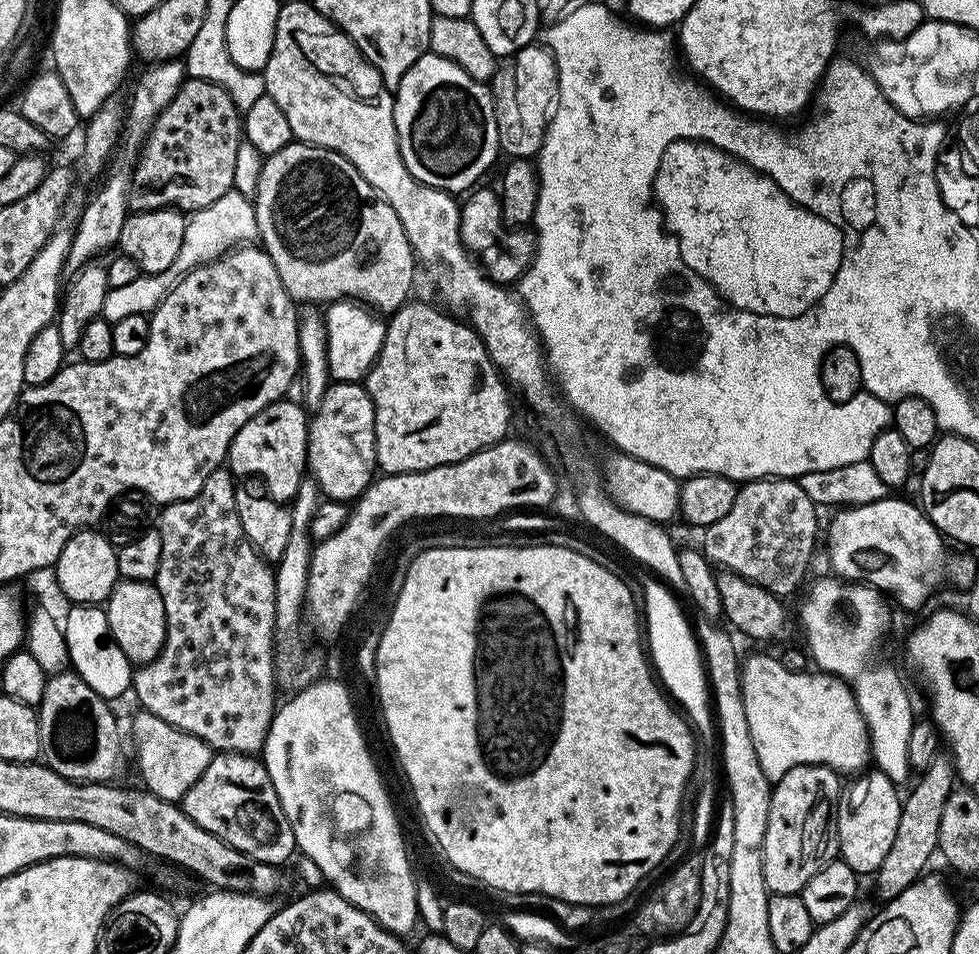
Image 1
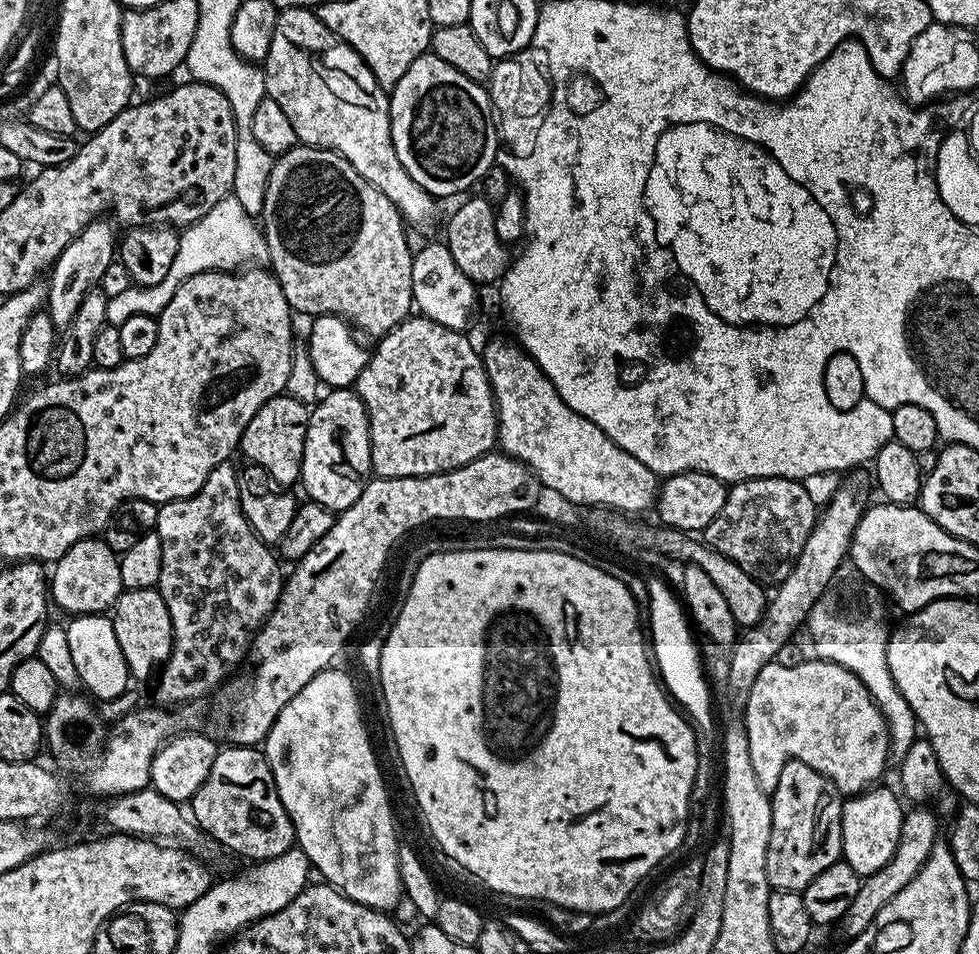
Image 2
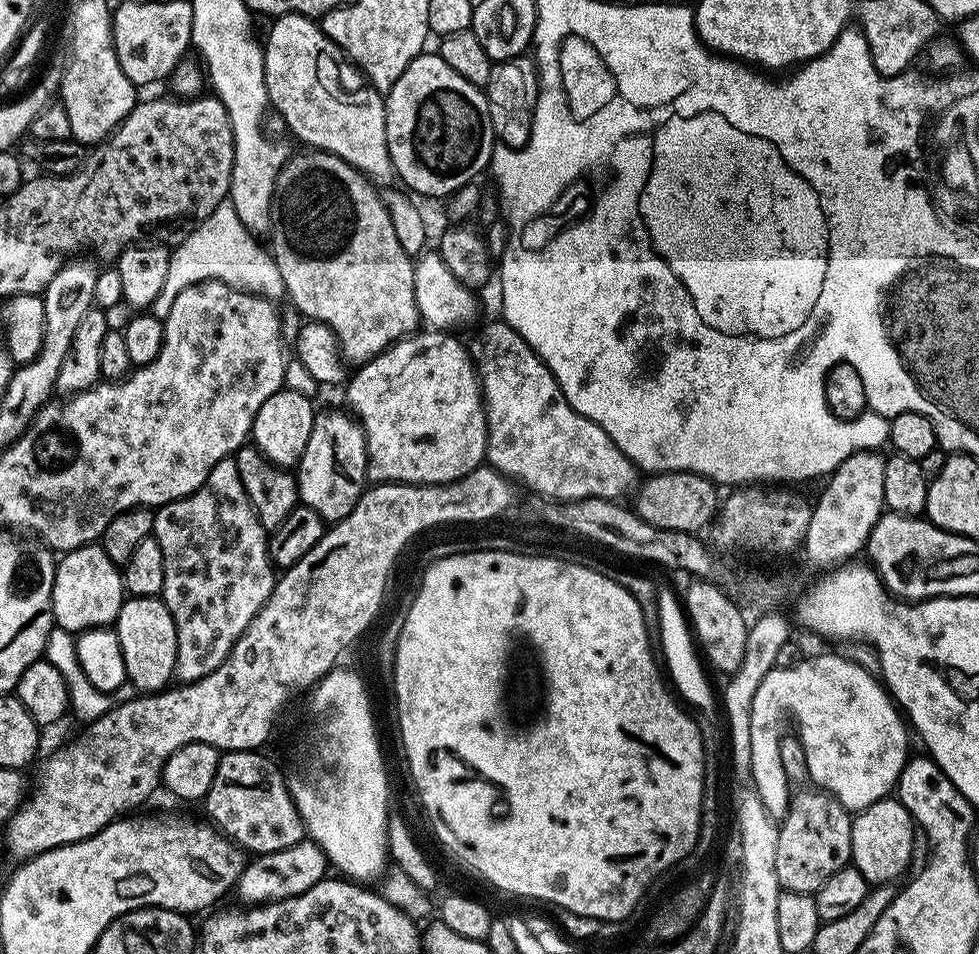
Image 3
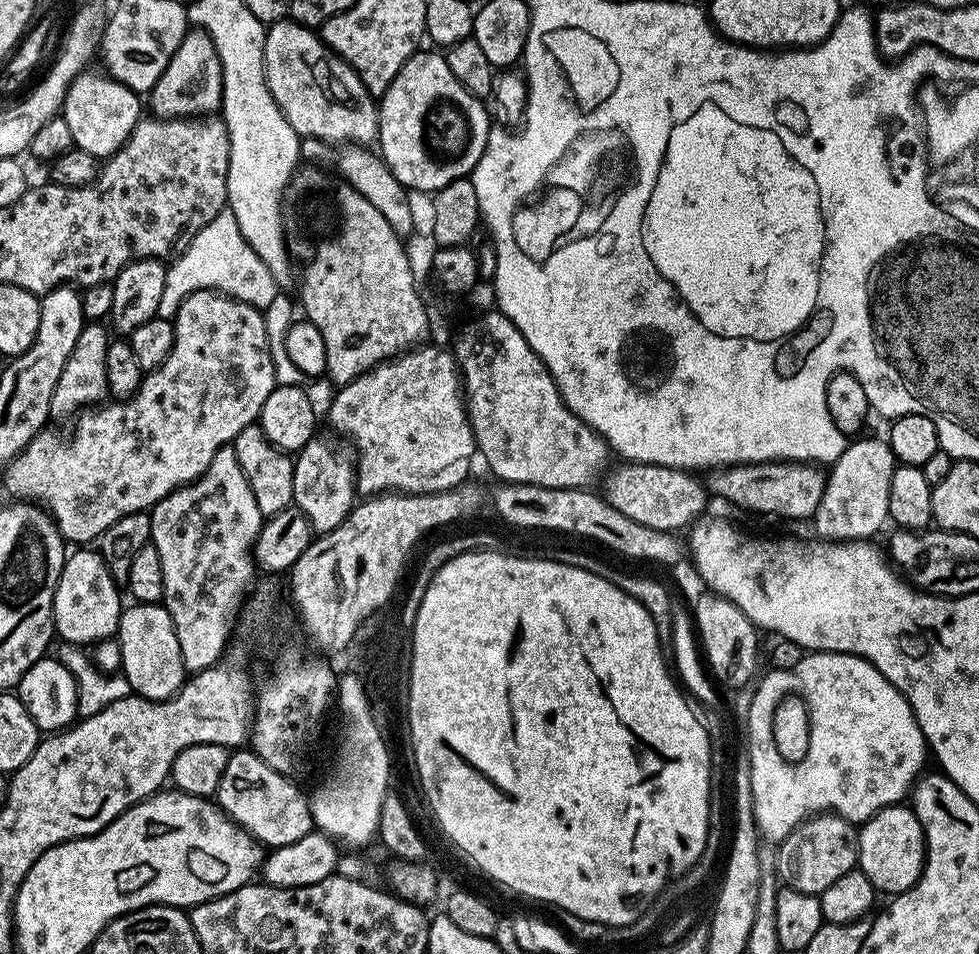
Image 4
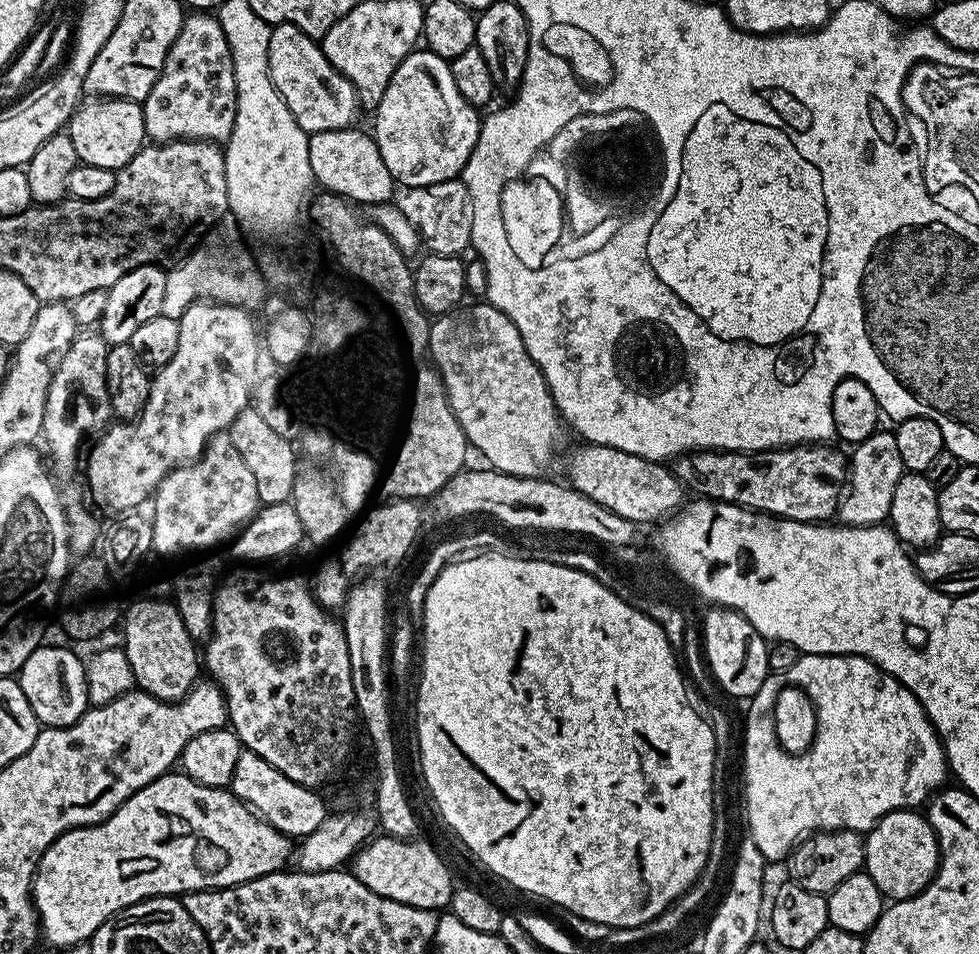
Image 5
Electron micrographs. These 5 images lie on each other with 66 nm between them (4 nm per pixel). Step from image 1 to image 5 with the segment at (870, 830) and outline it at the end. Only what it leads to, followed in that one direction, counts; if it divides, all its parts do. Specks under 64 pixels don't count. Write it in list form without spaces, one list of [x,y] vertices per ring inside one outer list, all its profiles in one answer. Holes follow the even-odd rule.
[[[905,810],[886,814],[872,827],[871,832],[867,833],[864,842],[863,871],[867,872],[870,878],[874,878],[874,886],[878,886],[878,890],[889,901],[895,902],[917,896],[936,877],[936,867],[939,864],[940,847],[936,835],[930,822],[919,811]]]

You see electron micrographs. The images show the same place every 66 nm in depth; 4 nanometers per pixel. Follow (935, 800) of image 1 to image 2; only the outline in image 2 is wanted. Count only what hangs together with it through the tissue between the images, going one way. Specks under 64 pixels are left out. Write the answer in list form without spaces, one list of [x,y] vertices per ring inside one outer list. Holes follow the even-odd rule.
[[[912,806],[905,811],[902,834],[894,850],[894,858],[890,858],[890,862],[882,870],[861,879],[858,895],[854,898],[854,902],[850,902],[850,910],[846,910],[844,917],[838,921],[838,929],[840,928],[844,938],[862,934],[862,930],[866,930],[870,922],[874,922],[878,910],[882,910],[882,906],[886,906],[886,902],[890,902],[890,898],[894,898],[898,890],[906,890],[906,886],[914,882],[918,870],[922,870],[922,866],[930,858],[930,850],[934,850],[938,842],[939,836],[936,835],[940,832],[939,822],[941,823],[937,813],[928,806]]]

